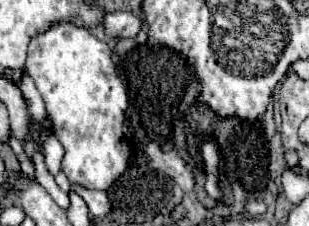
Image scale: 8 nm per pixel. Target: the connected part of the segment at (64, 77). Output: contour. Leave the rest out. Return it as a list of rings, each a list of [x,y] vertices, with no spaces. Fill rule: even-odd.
[[[59,22],[31,40],[25,70],[45,100],[53,134],[65,146],[63,172],[69,182],[107,190],[125,172],[133,152],[133,136],[125,120],[127,92],[111,60],[111,48],[87,28]]]

